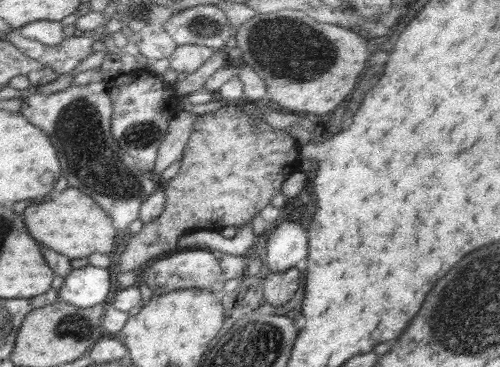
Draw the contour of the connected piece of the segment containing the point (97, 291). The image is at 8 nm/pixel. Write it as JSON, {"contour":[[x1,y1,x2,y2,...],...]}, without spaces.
{"contour":[[87,264,72,269,64,278,58,289,58,300,78,308,88,308,103,302,109,293,109,271,107,268]]}

